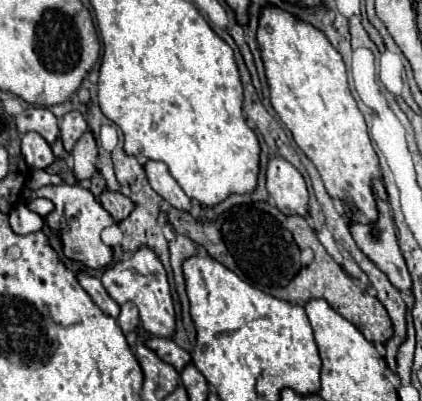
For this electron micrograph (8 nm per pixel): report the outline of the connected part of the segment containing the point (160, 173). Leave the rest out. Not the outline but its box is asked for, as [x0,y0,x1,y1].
[146,161,192,211]

